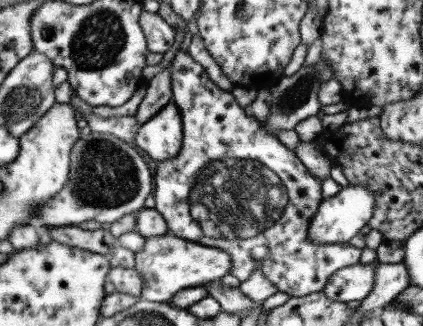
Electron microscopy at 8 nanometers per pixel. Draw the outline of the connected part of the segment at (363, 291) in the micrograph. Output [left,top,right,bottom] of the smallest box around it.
[324,263,376,303]

